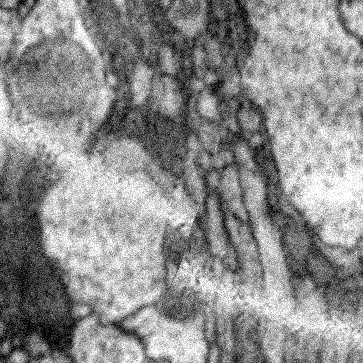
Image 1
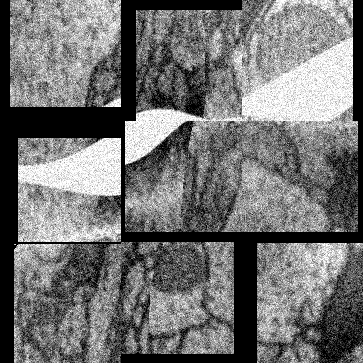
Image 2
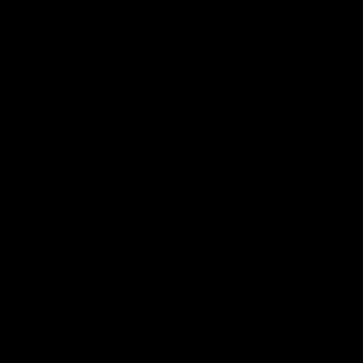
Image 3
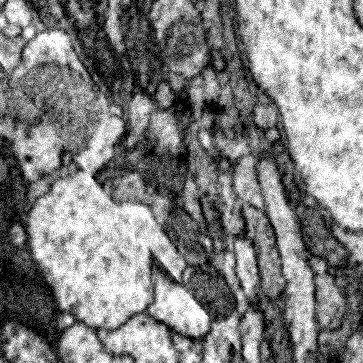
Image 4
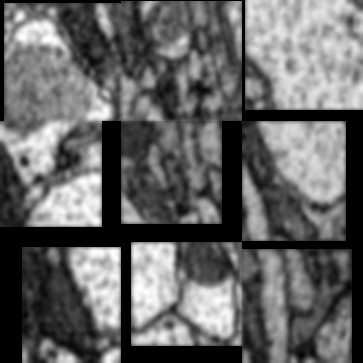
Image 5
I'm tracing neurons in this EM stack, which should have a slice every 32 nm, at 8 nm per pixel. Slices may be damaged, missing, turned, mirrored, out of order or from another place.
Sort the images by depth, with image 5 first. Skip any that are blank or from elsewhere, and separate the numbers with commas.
5, 4, 2, 1

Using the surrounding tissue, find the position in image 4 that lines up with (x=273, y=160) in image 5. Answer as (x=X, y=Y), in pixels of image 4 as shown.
(x=306, y=179)

